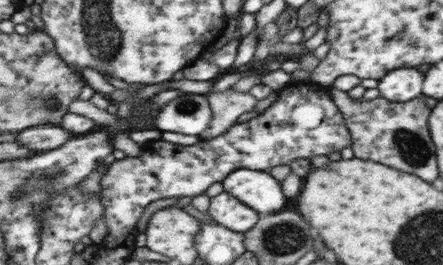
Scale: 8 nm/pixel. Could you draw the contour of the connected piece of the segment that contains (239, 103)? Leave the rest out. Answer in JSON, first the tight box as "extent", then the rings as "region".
{"extent":[201,89,258,139],"region":[[[232,89],[208,95],[214,109],[214,120],[210,124],[209,130],[203,132],[201,139],[218,137],[234,124],[238,116],[250,112],[258,101],[249,93],[237,92]]]}

